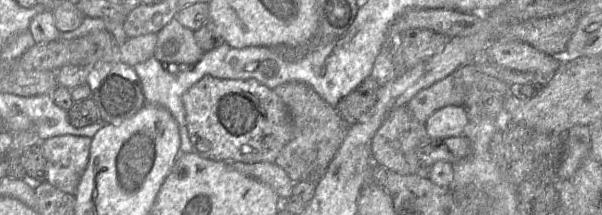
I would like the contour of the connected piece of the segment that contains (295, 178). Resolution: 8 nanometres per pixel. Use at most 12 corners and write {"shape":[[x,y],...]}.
{"shape":[[304,82],[273,91],[292,139],[275,164],[294,183],[318,184],[347,125]]}

